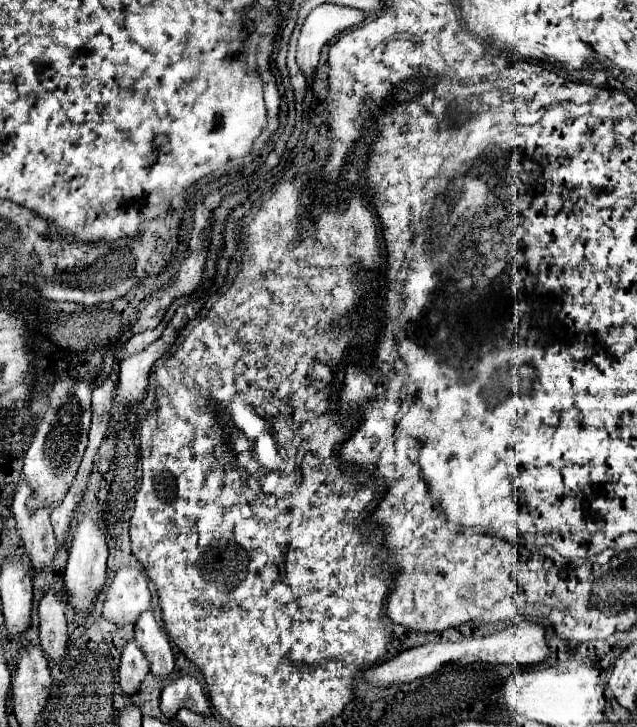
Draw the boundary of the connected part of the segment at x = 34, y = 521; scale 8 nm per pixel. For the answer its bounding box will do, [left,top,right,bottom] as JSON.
[11,480,57,572]

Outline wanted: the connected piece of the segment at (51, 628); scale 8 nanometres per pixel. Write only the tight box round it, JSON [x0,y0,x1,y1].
[39,592,67,662]

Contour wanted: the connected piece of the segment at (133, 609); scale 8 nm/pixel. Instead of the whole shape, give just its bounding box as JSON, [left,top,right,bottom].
[103,566,151,626]

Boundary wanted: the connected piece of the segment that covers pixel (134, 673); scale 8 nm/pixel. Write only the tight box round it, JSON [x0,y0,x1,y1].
[119,640,149,696]

